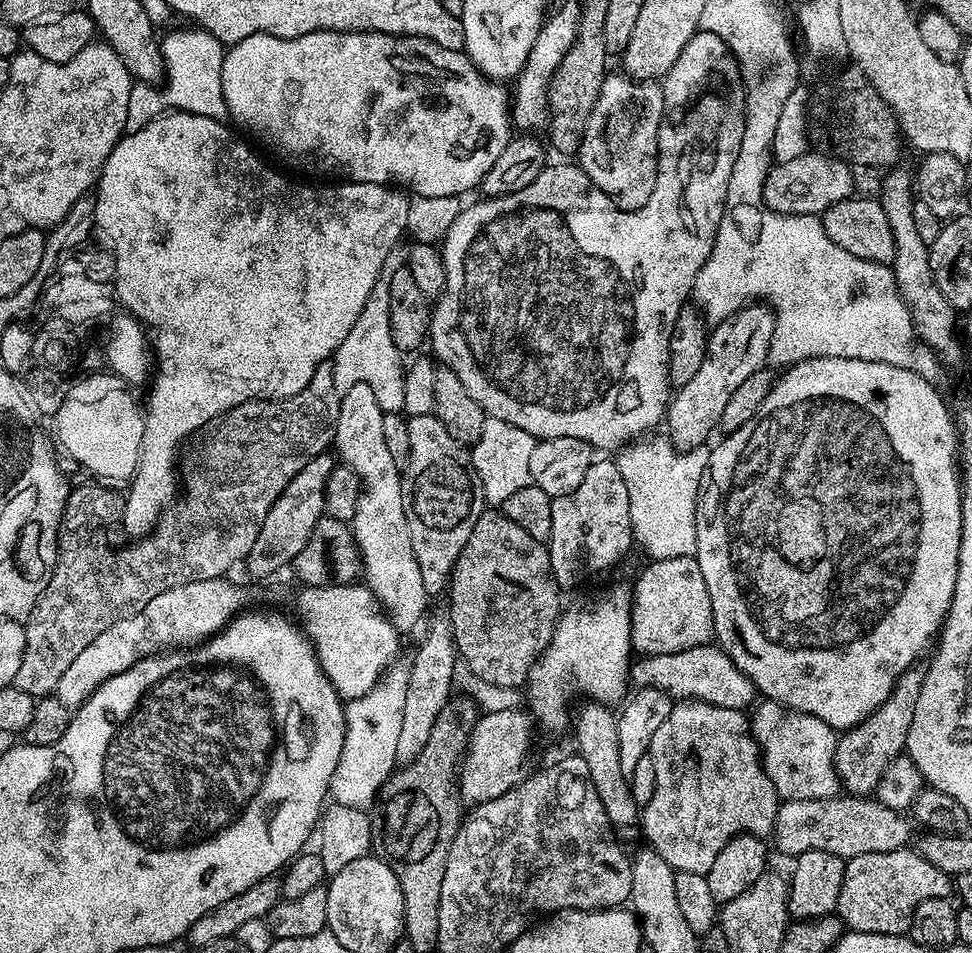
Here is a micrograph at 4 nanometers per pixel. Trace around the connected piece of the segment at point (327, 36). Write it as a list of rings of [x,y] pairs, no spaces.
[[[322,30],[289,40],[259,32],[231,45],[225,51],[222,62],[222,92],[226,94],[231,123],[241,124],[254,139],[261,140],[278,159],[285,160],[296,168],[305,168],[308,172],[320,172],[325,164],[330,171],[341,172],[344,175],[341,177],[358,184],[399,186],[409,193],[430,198],[460,198],[464,196],[463,192],[468,192],[471,188],[479,189],[483,185],[487,171],[490,170],[490,166],[494,166],[494,162],[498,162],[498,154],[506,150],[514,132],[514,125],[510,119],[510,92],[504,87],[503,83],[489,79],[481,73],[463,50],[443,48],[441,44],[417,36],[391,36],[381,32]]]

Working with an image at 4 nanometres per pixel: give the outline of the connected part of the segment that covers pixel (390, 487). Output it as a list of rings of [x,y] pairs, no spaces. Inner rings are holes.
[[[350,386],[340,398],[334,452],[336,448],[339,463],[354,470],[360,479],[362,495],[350,527],[360,551],[363,583],[376,595],[395,628],[407,634],[423,618],[430,597],[426,586],[422,586],[422,574],[418,571],[418,560],[414,558],[406,510],[402,506],[402,468],[390,458],[382,434],[384,414],[370,386]]]

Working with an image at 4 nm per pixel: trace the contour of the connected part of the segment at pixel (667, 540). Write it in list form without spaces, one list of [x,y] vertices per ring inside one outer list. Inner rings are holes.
[[[655,436],[640,438],[631,444],[626,444],[614,456],[618,466],[618,474],[622,474],[622,478],[626,482],[626,490],[630,494],[632,535],[638,548],[640,544],[641,550],[652,560],[695,556],[696,494],[698,491],[698,472],[695,472],[697,453],[692,450],[681,450],[662,436],[661,438]]]

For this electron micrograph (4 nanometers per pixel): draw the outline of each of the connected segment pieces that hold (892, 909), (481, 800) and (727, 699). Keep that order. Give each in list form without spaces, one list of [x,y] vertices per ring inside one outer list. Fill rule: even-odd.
[[[905,846],[882,854],[862,854],[847,861],[836,912],[851,931],[903,936],[911,933],[914,910],[926,898],[949,898],[953,892],[953,877]]]
[[[520,708],[485,712],[477,719],[458,773],[458,791],[465,805],[485,804],[488,800],[506,794],[524,779],[524,763],[532,748],[532,728],[534,721],[531,715]]]
[[[715,643],[694,646],[690,650],[674,654],[644,656],[637,659],[631,665],[630,680],[636,688],[657,688],[681,701],[701,700],[723,708],[751,709],[758,696],[756,687],[752,685],[752,679],[742,674],[742,670],[734,666],[734,662],[723,648]]]

